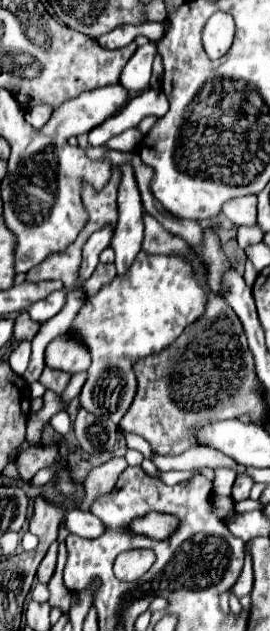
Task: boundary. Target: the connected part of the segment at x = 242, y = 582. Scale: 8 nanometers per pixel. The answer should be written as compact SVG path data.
M249 543L245 545L247 553L245 553L245 565L241 569L241 575L237 579L237 583L233 585L231 593L235 593L237 597L241 595L249 595L251 593L251 587L253 587L253 567L251 567L251 555L249 555Z

